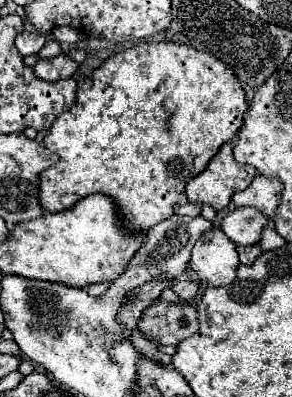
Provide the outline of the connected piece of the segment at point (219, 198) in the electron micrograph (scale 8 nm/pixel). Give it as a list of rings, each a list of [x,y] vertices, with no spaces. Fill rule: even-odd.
[[[224,144],[208,162],[206,170],[186,184],[186,196],[190,202],[210,204],[214,210],[222,210],[230,204],[234,192],[248,188],[254,176],[256,168],[238,164],[232,156],[232,144]]]

